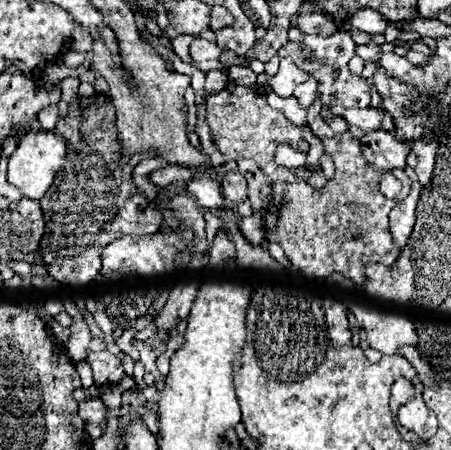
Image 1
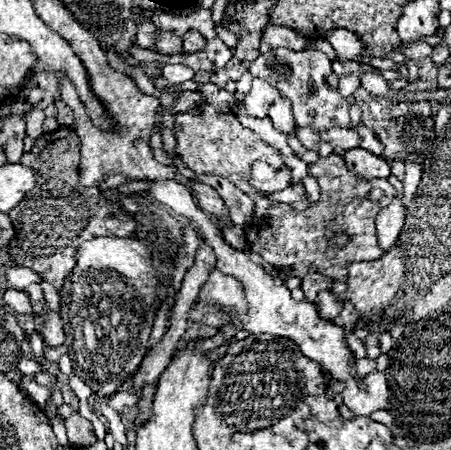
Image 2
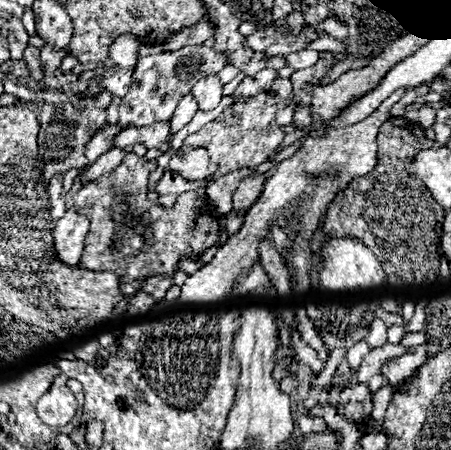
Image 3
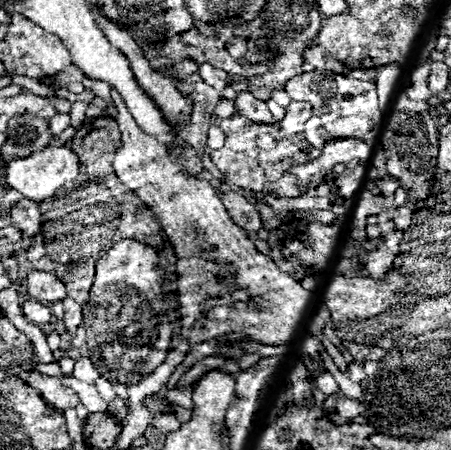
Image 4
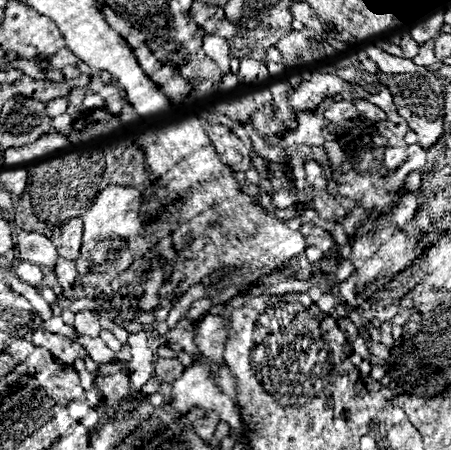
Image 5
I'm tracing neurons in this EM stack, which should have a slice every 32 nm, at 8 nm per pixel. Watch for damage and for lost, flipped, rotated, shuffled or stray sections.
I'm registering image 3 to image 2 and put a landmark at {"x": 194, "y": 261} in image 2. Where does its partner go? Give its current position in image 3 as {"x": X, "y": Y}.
{"x": 277, "y": 250}

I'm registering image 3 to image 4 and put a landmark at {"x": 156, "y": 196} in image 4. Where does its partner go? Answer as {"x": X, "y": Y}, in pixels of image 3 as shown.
{"x": 330, "y": 182}

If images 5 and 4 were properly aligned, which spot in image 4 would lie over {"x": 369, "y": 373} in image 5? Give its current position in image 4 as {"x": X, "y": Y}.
{"x": 337, "y": 410}

